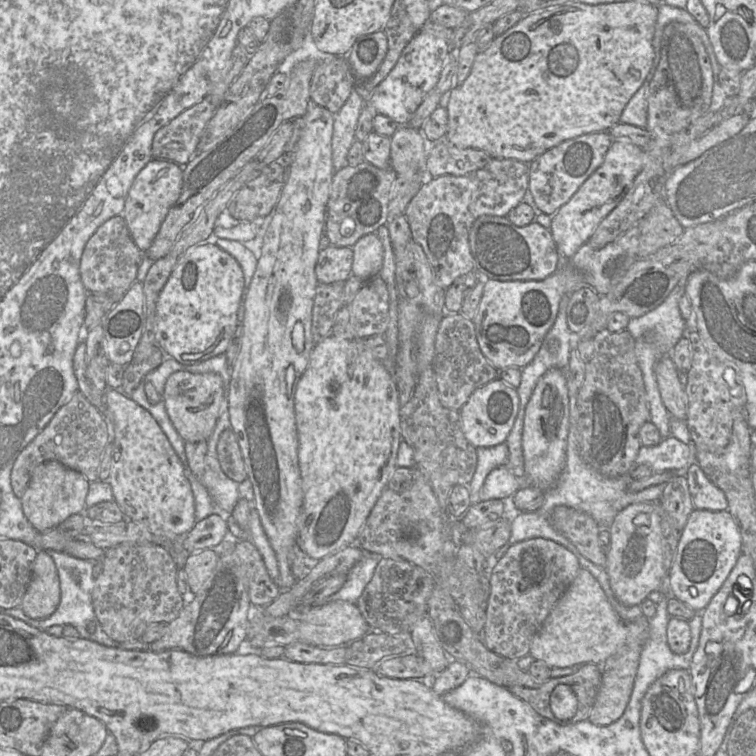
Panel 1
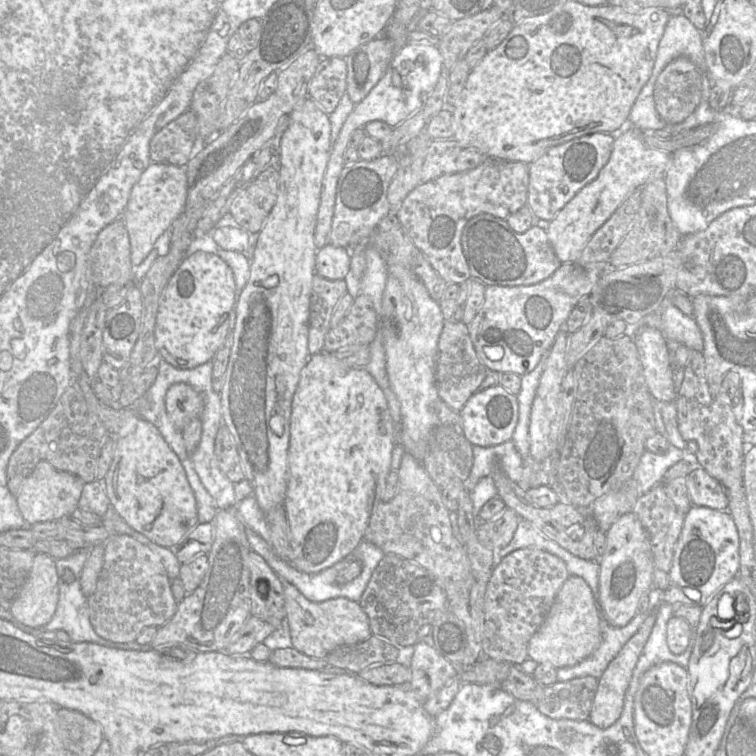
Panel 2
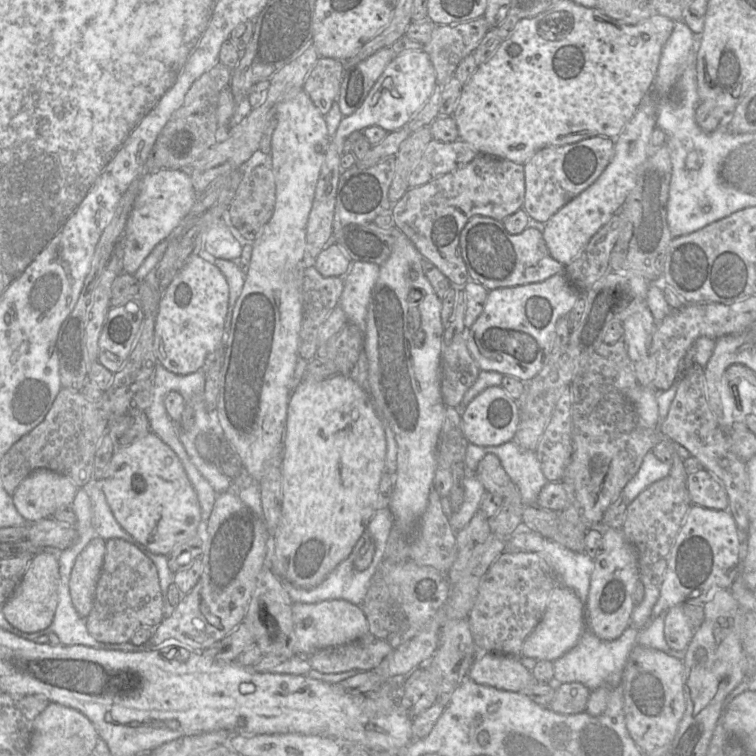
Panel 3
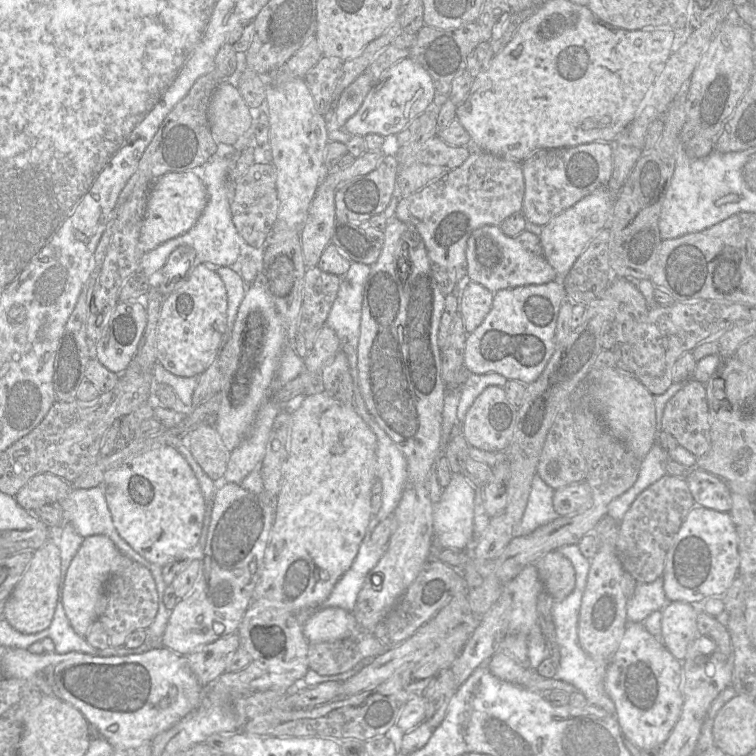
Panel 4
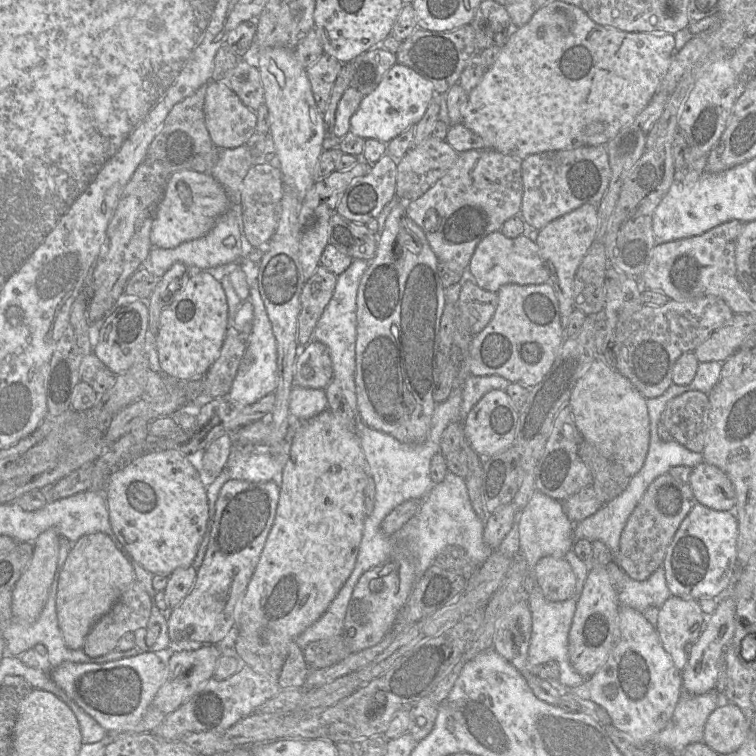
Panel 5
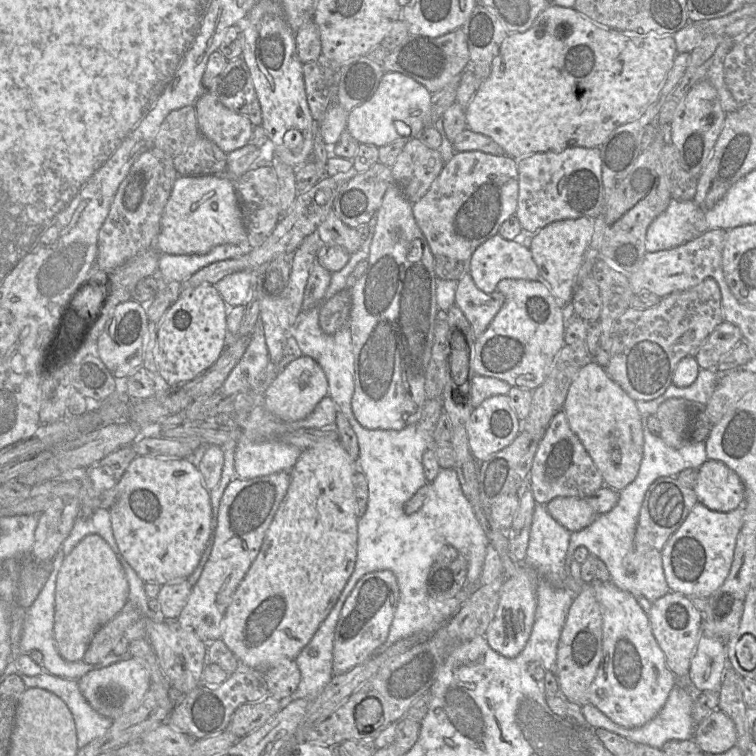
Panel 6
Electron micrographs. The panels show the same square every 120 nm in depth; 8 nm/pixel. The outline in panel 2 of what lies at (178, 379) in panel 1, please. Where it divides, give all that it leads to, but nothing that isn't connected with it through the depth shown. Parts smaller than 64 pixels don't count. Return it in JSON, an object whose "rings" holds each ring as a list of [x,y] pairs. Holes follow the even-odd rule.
{"rings":[[[177,383],[167,390],[165,406],[175,427],[182,431],[193,418],[200,418],[204,402],[190,385]]]}

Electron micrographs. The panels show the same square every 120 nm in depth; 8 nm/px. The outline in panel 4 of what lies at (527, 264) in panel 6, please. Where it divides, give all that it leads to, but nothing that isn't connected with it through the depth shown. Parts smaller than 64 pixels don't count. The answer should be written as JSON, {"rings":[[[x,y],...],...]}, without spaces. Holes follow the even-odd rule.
{"rings":[[[485,225],[469,237],[466,247],[467,281],[478,283],[492,293],[526,285],[540,285],[558,280],[544,256],[539,236],[523,231],[515,237],[505,235],[499,226]]]}

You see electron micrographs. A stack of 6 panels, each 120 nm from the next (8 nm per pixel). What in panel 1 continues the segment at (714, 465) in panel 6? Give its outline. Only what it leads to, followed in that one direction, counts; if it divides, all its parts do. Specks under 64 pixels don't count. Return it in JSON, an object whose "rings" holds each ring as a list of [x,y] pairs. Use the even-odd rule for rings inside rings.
{"rings":[[[691,464],[685,470],[685,476],[695,509],[727,510],[728,503],[725,494],[709,480],[698,464]]]}

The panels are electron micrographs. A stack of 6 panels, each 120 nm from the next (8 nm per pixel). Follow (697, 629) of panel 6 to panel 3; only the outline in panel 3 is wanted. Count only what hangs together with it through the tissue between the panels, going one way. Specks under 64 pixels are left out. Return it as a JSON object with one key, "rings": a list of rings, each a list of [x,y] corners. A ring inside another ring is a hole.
{"rings":[[[682,605],[673,606],[666,611],[664,637],[672,650],[686,650],[693,638],[694,631],[684,613]]]}

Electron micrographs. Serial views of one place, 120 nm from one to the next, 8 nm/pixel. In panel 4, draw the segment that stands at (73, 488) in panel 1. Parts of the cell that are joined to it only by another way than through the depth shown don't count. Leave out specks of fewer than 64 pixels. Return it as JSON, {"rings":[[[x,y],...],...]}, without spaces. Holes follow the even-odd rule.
{"rings":[[[42,473],[34,476],[21,488],[15,499],[25,510],[33,512],[45,504],[63,501],[72,489],[71,484],[62,478]]]}

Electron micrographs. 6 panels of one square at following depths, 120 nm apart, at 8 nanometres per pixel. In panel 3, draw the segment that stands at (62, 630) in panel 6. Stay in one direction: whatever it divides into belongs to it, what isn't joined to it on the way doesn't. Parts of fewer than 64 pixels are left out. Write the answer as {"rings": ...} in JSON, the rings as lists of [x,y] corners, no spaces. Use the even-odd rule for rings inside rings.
{"rings":[[[94,538],[77,557],[71,572],[70,595],[78,614],[87,618],[90,614],[106,553],[107,541]]]}

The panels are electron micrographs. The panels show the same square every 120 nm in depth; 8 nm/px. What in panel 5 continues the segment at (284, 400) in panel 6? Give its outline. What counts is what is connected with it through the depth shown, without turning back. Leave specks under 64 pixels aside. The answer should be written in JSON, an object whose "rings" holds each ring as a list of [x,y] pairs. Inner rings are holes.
{"rings":[[[311,340],[300,348],[294,366],[293,386],[325,390],[332,379],[332,361],[324,344]]]}

